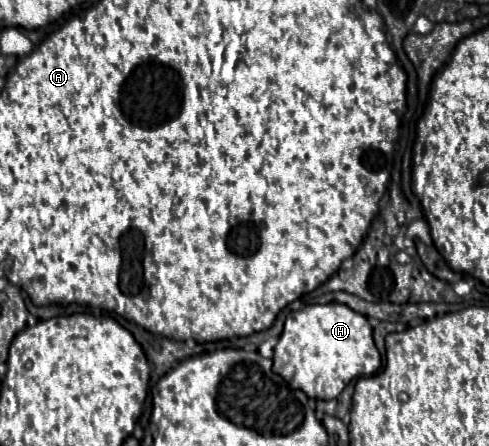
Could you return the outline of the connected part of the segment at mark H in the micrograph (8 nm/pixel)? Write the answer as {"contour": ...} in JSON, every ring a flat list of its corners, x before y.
{"contour":[[313,304,291,312,273,354,273,372,283,376,291,388,303,390,309,398,333,400,343,388,365,374,375,374,381,366,379,350,371,338,369,320,345,304]]}

